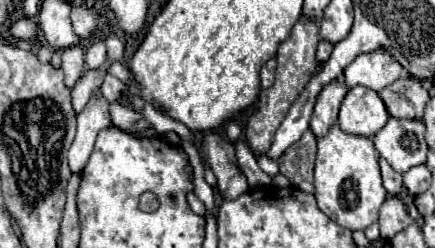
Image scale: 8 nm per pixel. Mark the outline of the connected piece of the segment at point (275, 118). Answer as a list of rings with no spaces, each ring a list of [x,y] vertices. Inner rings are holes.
[[[300,16],[298,22],[294,24],[290,36],[278,46],[278,54],[276,54],[276,80],[270,88],[260,90],[260,98],[258,98],[258,110],[256,114],[250,116],[248,126],[246,126],[246,138],[248,144],[252,148],[252,152],[256,156],[266,154],[268,146],[272,144],[274,132],[280,126],[280,122],[284,120],[286,112],[290,110],[292,102],[296,100],[296,96],[300,94],[300,90],[304,90],[304,86],[308,84],[308,80],[316,74],[318,70],[318,60],[316,60],[316,46],[320,42],[318,38],[318,22],[308,18],[308,16]]]

